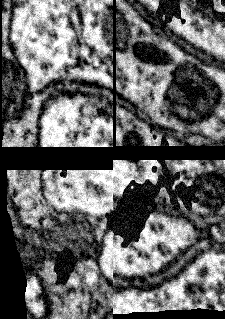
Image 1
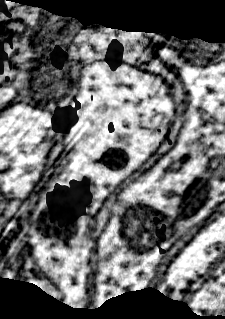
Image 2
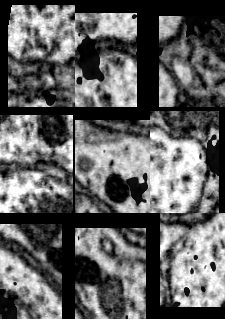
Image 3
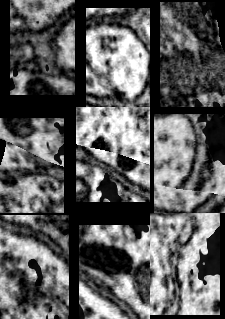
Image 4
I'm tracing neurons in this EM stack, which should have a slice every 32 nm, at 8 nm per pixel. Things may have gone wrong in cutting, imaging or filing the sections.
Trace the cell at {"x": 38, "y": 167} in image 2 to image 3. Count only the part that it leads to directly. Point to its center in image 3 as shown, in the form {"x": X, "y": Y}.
{"x": 110, "y": 85}

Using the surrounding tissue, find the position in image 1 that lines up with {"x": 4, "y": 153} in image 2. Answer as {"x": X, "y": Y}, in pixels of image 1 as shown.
{"x": 148, "y": 256}

